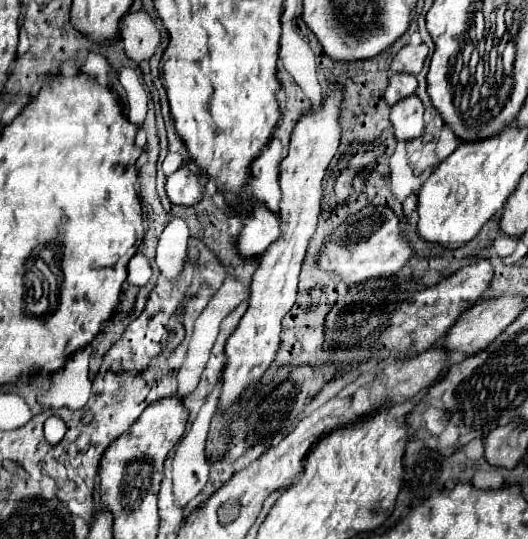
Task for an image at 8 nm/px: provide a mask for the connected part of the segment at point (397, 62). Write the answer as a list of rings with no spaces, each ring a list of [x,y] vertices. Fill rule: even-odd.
[[[424,43],[422,45],[406,45],[392,59],[390,69],[394,73],[412,73],[412,75],[418,75],[422,71],[426,55],[428,55],[428,47]]]

